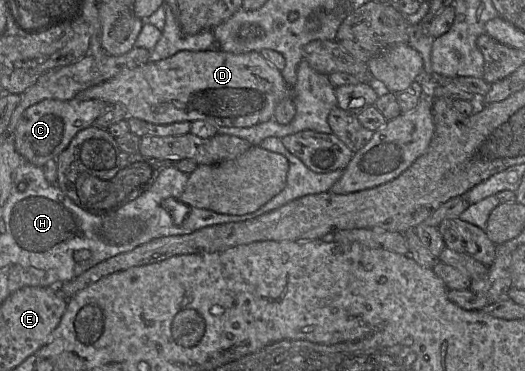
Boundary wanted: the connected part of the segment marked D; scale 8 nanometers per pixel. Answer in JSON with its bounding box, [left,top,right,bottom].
[74,49,291,127]

